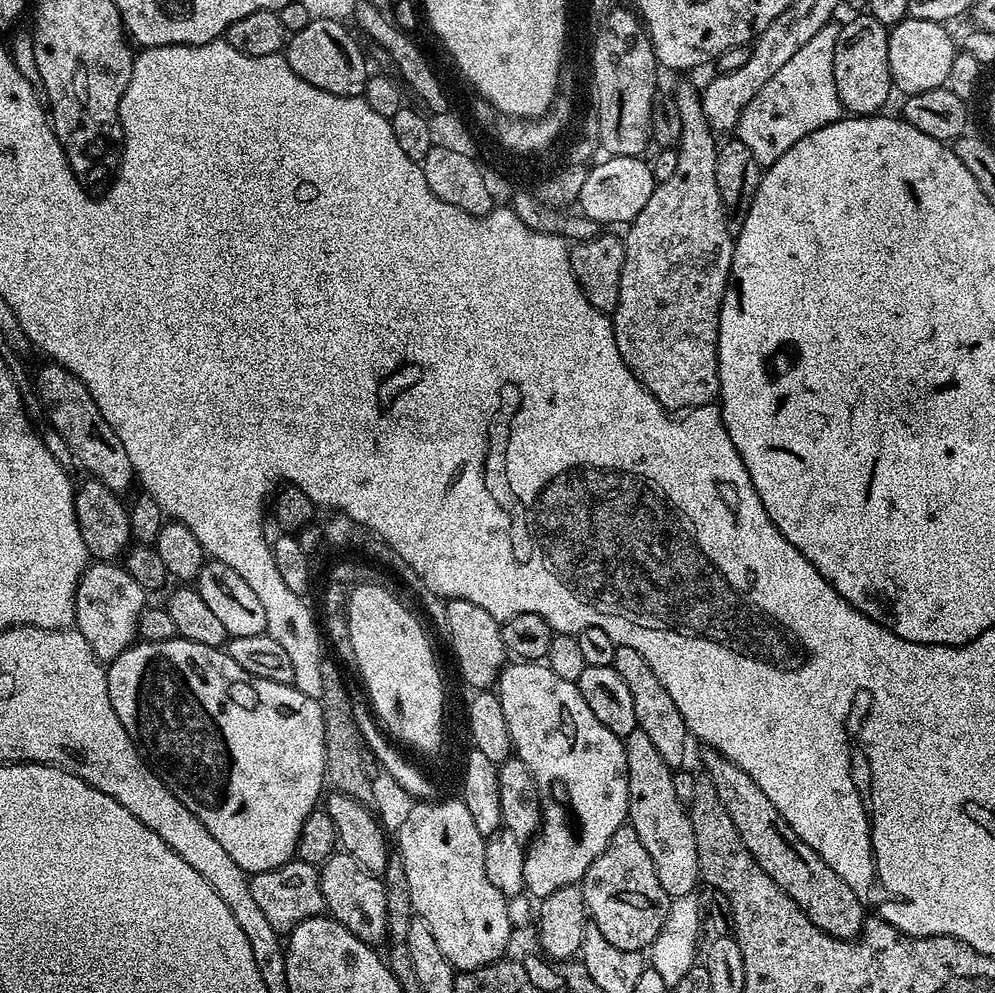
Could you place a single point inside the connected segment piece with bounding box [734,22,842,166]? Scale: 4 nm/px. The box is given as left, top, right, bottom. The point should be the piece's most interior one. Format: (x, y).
(801, 98)

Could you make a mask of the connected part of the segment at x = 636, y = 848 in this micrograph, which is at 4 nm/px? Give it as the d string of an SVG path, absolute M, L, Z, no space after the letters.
M627 822L614 830L610 842L606 842L606 850L602 850L602 854L598 854L594 862L590 862L582 881L582 891L591 923L596 924L602 938L606 938L610 946L618 946L618 950L644 952L652 945L654 938L658 938L668 917L670 898L666 890L662 890L662 882L658 882L656 867L650 854L646 854L646 846L642 846L638 834Z

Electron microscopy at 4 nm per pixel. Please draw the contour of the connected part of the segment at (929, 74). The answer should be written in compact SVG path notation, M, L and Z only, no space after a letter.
M913 16L891 25L888 34L890 74L897 93L911 94L947 85L951 63L958 53L958 44L952 41L951 34L944 28L947 27L939 20L919 20Z

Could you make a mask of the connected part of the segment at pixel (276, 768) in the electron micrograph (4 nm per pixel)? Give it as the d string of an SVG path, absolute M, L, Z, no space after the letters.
M180 635L166 642L150 642L144 640L132 644L107 665L108 689L110 690L110 706L118 714L118 722L126 726L133 740L146 753L147 759L162 783L176 795L178 802L190 810L214 834L214 842L222 845L222 850L242 866L249 874L274 870L287 864L296 856L296 844L302 834L302 826L311 812L317 811L320 791L324 788L324 775L328 772L328 744L330 738L324 733L324 719L320 709L320 701L302 694L291 684L282 682L266 682L266 678L254 678L254 674L246 674L234 658L230 658L223 647L202 646L201 643L184 640Z

